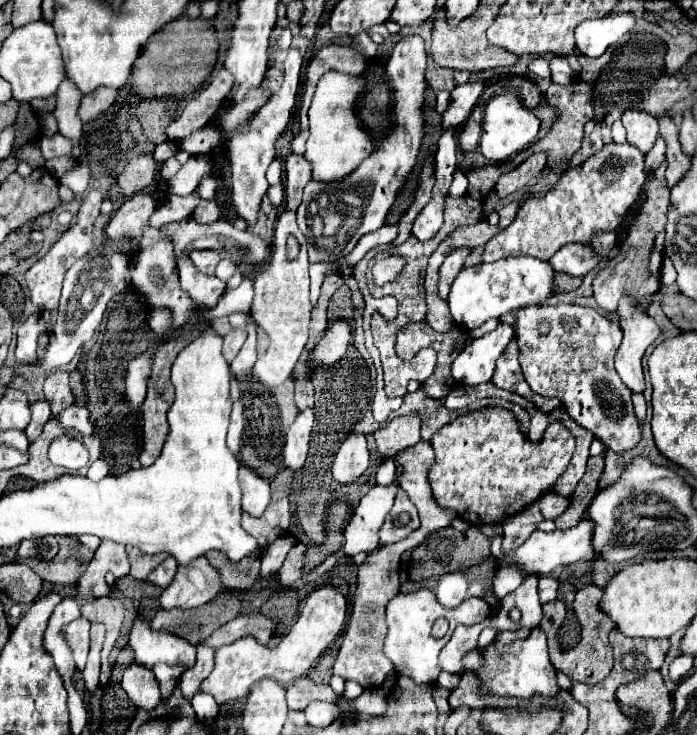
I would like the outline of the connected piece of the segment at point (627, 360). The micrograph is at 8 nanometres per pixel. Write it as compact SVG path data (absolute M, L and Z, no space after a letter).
M624 299L618 309L620 327L624 331L624 349L616 353L616 371L632 391L644 391L642 357L648 345L658 337L660 329L652 317L634 301Z

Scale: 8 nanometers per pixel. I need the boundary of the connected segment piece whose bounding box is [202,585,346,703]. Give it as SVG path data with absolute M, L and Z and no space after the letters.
M320 587L316 589L300 609L300 617L292 625L290 633L282 637L276 647L268 647L258 643L256 637L244 637L230 645L222 645L216 651L214 671L202 681L202 691L210 693L218 703L228 703L234 699L242 699L248 695L254 683L270 677L274 681L287 685L306 675L316 657L332 645L338 633L344 629L346 619L346 599L336 587Z

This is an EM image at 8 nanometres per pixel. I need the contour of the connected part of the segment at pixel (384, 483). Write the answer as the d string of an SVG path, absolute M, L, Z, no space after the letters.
M386 459L386 461L380 465L378 473L376 473L376 485L380 485L380 487L390 487L390 483L394 481L394 473L396 473L396 469L394 469L392 459Z

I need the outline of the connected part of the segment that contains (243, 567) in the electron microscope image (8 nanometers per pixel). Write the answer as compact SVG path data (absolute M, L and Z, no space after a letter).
M208 551L206 559L220 571L222 583L226 589L248 591L252 583L258 579L260 555L252 553L240 561L230 561L222 551Z

